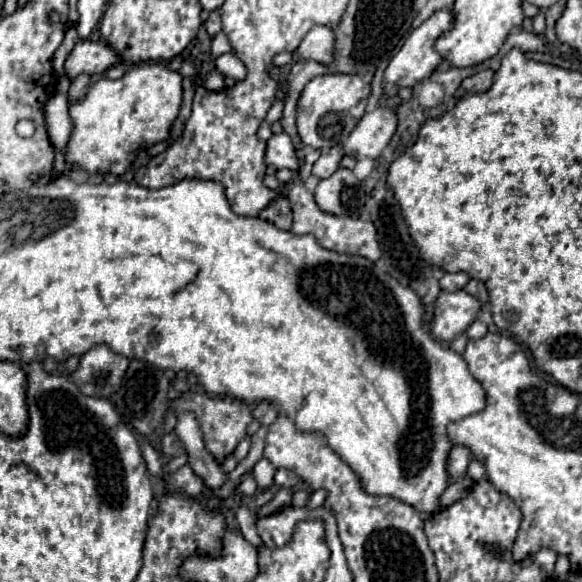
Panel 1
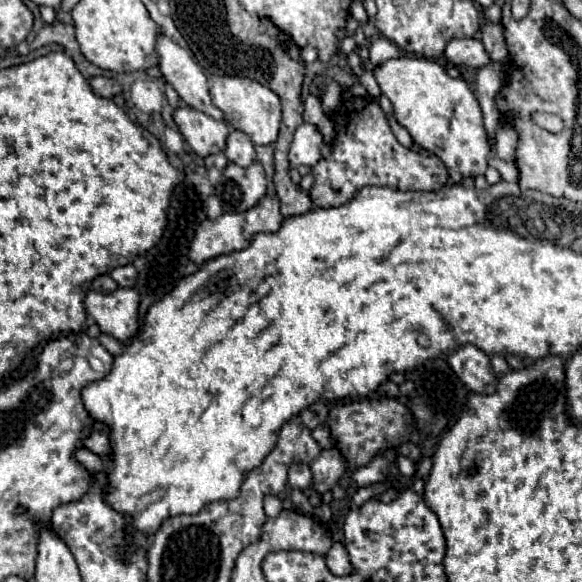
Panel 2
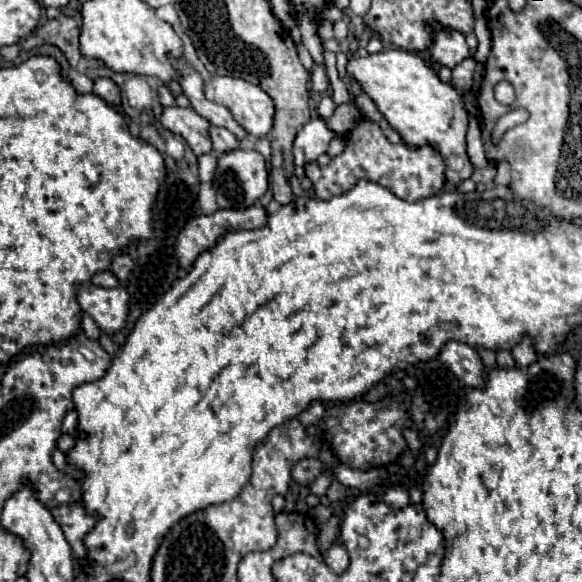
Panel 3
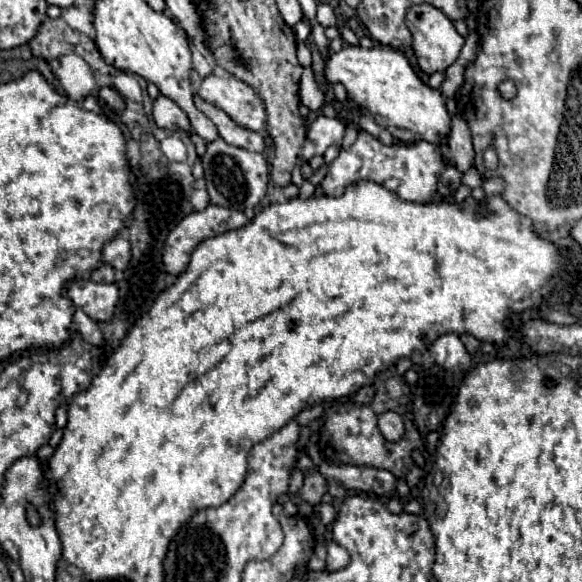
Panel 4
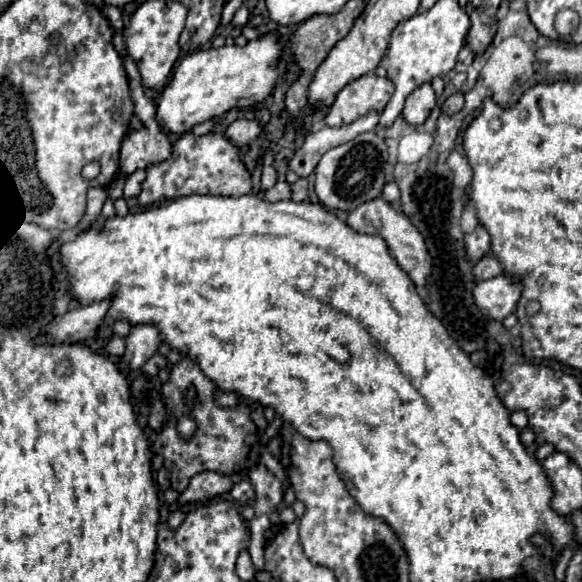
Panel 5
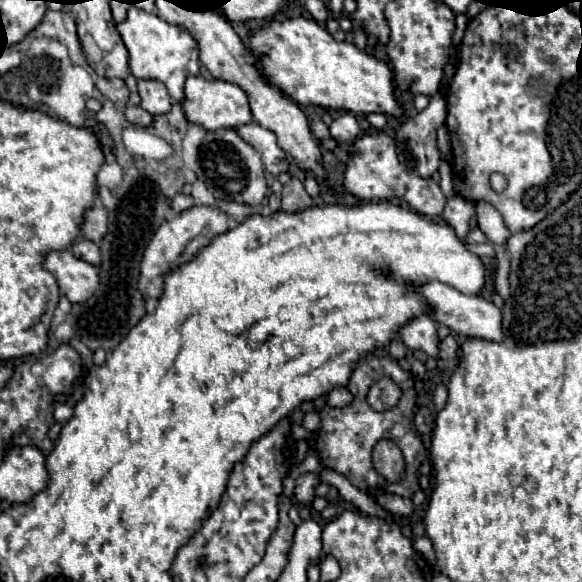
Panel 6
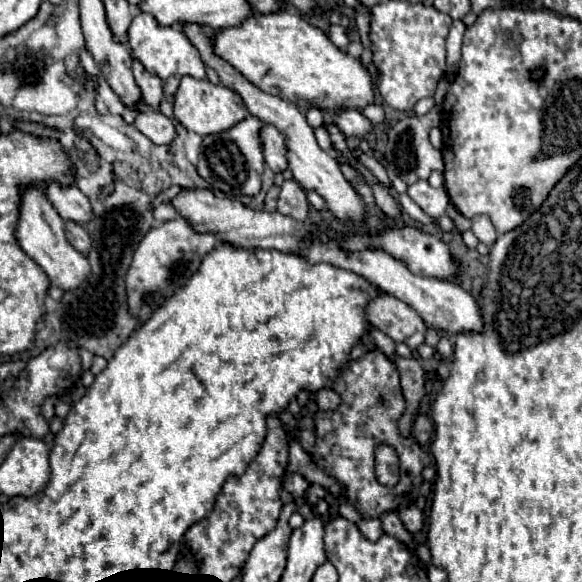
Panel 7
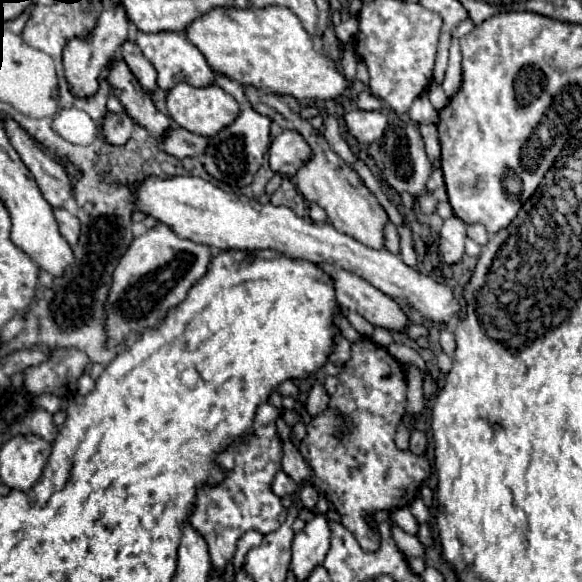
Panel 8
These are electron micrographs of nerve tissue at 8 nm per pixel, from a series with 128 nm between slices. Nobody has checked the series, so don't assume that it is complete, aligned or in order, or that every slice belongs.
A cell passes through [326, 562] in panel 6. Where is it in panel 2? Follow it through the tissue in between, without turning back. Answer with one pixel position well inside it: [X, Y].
[337, 557]

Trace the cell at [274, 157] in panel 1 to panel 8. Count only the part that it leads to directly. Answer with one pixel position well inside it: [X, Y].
[368, 126]

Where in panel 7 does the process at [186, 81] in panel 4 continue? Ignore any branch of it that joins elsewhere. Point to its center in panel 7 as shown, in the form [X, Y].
[165, 51]

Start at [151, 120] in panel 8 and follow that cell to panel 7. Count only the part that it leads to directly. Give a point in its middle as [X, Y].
[114, 61]

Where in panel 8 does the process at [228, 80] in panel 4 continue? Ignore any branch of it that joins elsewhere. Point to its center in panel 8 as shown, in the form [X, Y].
[205, 112]

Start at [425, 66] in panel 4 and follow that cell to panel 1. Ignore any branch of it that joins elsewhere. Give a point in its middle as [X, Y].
[90, 58]

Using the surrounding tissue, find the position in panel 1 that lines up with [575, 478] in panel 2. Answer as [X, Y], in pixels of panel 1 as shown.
[6, 478]

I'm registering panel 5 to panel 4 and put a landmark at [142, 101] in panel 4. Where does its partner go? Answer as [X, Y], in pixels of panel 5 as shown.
[437, 99]

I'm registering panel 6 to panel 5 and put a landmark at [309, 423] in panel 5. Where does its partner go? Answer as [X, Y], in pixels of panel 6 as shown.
[267, 421]

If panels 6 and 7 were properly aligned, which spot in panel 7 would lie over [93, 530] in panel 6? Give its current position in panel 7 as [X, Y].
[93, 530]

